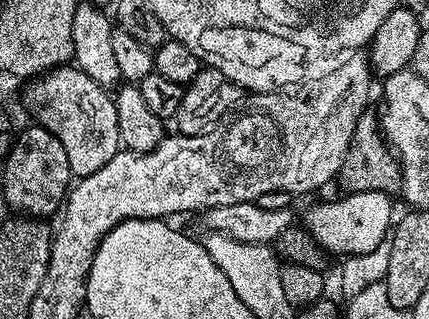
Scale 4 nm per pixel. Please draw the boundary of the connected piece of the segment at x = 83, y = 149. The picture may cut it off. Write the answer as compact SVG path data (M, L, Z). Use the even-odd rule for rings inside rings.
M76 65L51 68L33 83L30 97L34 104L44 104L37 122L58 137L68 156L70 172L75 178L94 173L121 148L119 118L113 96L107 88L93 81Z

